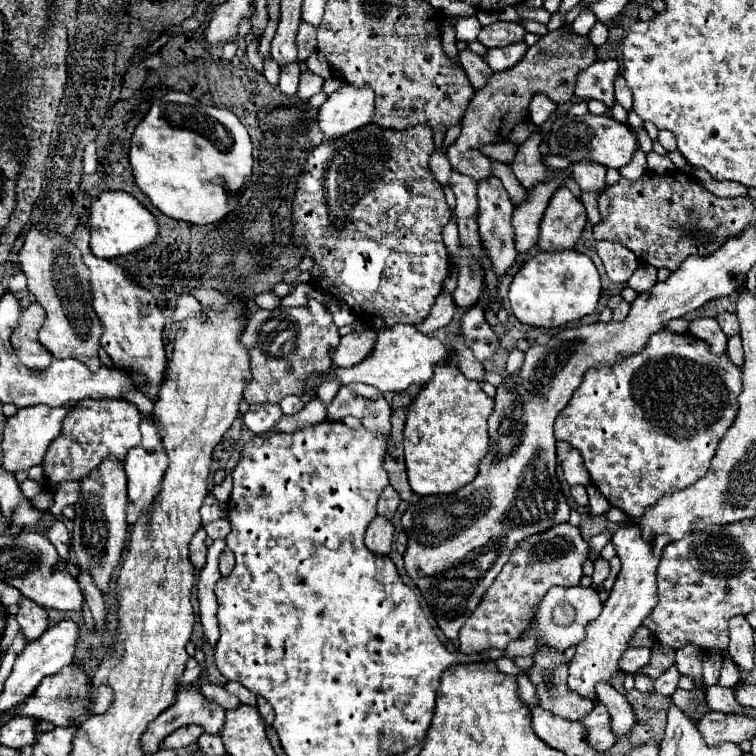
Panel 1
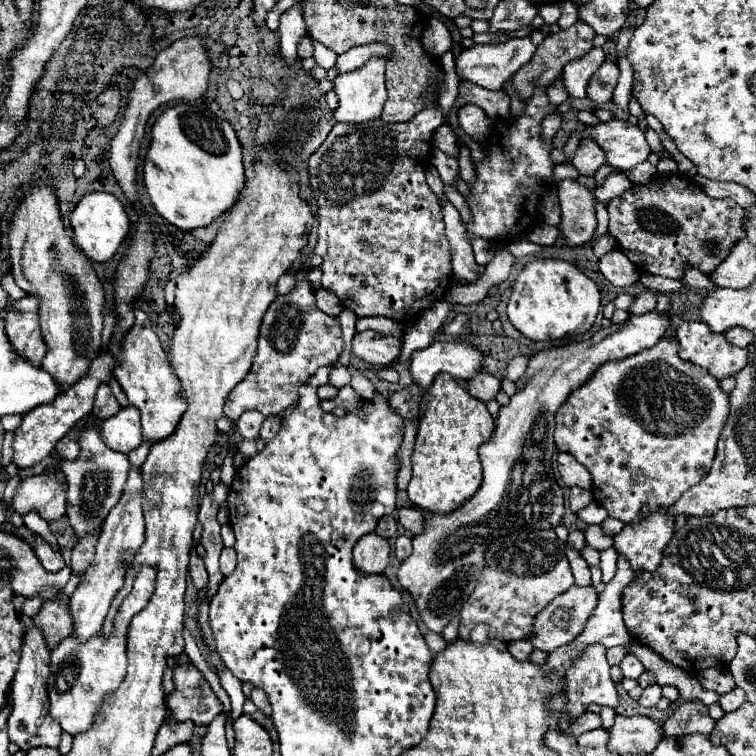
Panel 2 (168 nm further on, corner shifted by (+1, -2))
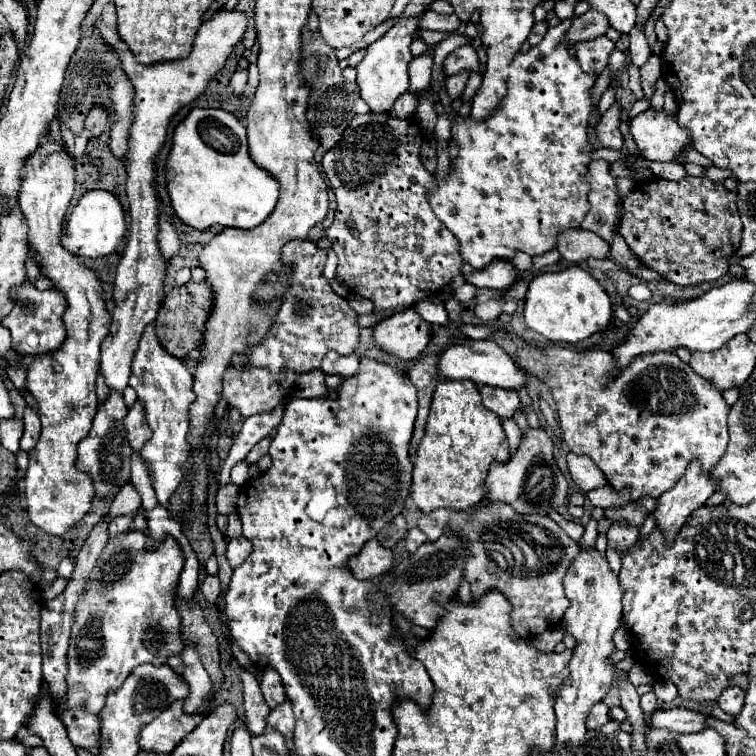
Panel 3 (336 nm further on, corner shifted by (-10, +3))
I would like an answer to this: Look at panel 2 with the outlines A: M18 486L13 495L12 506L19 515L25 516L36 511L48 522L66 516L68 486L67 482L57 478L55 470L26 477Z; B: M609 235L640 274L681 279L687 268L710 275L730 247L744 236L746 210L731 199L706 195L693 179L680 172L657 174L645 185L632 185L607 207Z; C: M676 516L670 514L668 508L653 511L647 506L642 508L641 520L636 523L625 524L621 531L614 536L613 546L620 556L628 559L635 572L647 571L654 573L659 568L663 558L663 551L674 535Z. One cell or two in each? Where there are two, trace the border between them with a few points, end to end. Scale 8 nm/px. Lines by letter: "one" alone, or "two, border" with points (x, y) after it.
A: one
B: one
C: one

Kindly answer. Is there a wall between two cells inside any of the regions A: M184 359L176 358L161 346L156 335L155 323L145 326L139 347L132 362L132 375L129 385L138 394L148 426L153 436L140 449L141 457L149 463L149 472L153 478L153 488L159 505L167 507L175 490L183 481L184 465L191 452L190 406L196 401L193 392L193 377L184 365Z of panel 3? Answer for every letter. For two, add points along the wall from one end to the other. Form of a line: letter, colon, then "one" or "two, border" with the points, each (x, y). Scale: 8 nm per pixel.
A: one

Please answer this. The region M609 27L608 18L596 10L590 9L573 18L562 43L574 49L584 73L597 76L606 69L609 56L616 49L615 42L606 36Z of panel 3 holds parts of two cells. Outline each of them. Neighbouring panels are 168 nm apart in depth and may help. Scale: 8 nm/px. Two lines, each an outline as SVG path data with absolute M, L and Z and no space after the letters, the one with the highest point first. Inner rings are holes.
M590 9L585 14L573 18L572 25L566 32L562 43L568 48L573 48L579 42L589 42L594 38L606 35L609 27L609 20L604 14Z
M604 35L589 42L579 42L572 49L575 51L575 58L580 63L583 72L597 76L606 69L609 56L616 46L615 42Z

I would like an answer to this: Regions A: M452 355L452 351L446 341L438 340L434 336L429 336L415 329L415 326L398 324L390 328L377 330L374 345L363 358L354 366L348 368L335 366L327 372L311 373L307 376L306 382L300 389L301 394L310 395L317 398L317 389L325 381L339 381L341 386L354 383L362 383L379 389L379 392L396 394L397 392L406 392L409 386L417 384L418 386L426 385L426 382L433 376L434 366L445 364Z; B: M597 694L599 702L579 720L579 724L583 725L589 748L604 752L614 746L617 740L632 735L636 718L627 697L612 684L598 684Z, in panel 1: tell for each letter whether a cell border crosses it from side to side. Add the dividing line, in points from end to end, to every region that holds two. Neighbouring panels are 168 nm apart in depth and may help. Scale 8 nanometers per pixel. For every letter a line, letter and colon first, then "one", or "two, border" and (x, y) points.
A: one
B: two, border (598, 702), (605, 707), (609, 714), (610, 730), (616, 740)

